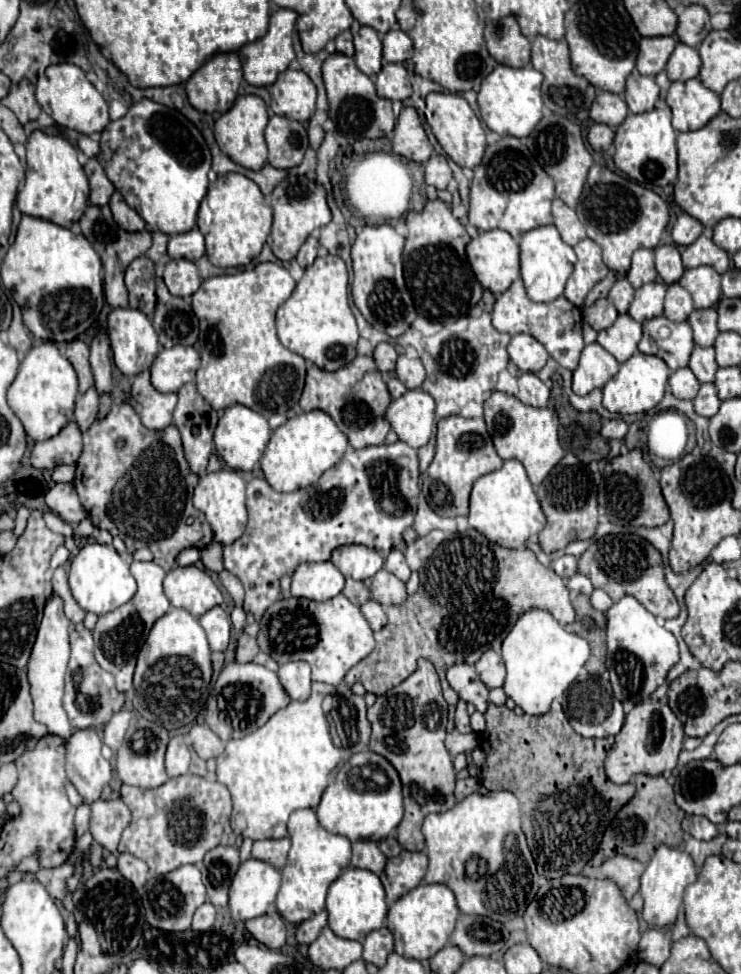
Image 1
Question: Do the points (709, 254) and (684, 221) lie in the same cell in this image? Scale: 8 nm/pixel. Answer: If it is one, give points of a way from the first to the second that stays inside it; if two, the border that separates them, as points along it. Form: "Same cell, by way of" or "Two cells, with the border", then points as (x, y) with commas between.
Two cells, with the border (681, 248), (688, 246), (689, 244), (692, 244), (701, 235), (701, 232), (704, 230), (704, 227)

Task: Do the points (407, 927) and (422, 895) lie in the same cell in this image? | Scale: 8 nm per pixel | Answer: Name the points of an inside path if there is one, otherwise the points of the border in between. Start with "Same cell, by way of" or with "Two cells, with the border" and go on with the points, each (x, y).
Same cell, by way of (411, 909)

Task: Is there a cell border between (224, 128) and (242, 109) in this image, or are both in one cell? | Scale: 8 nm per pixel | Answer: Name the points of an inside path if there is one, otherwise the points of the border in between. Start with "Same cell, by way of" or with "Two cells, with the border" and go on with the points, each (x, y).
Same cell, by way of (222, 121)

